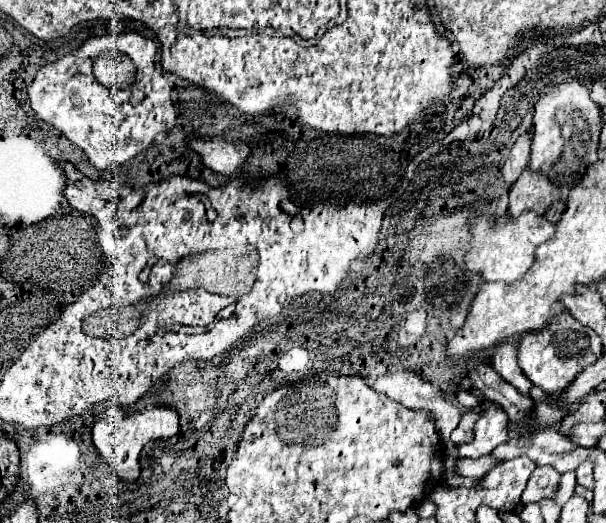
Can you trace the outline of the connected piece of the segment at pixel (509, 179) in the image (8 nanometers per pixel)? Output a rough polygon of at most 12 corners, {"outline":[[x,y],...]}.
{"outline":[[532,131],[520,135],[502,169],[508,187],[528,165]]}

